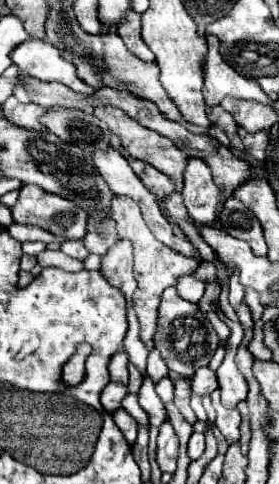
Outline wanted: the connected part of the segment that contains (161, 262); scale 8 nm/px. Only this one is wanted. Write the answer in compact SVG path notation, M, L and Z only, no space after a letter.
M116 195L112 199L112 219L116 221L118 225L118 237L120 239L130 239L132 245L134 245L134 275L136 275L136 283L138 283L138 289L134 293L134 311L138 315L138 321L140 321L140 339L146 343L148 349L152 349L152 335L156 331L156 309L158 309L158 303L160 303L160 295L166 287L174 285L176 279L180 275L190 275L196 271L196 261L194 259L188 259L172 249L168 249L164 243L160 243L152 231L148 229L148 225L144 223L142 219L142 213L140 213L140 207L130 199L130 197L120 197Z

